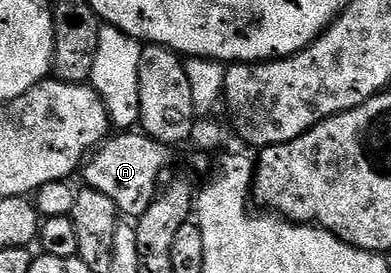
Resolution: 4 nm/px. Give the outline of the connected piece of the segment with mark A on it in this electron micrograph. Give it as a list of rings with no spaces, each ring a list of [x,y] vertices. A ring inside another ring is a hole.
[[[123,130],[115,135],[104,140],[82,165],[82,183],[113,198],[124,217],[137,218],[145,214],[145,210],[149,210],[159,194],[161,181],[164,179],[163,171],[171,164],[171,156],[167,153],[170,151],[168,145],[157,142],[139,130]]]

